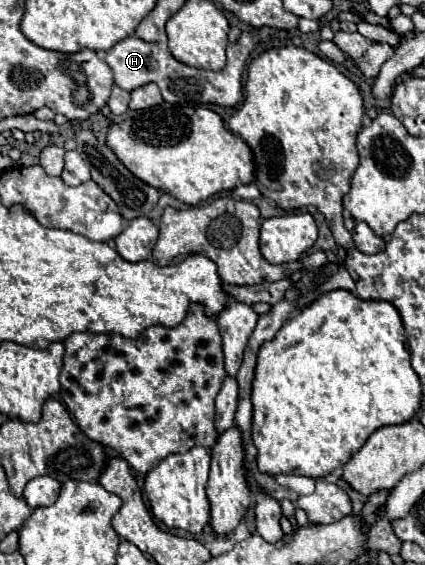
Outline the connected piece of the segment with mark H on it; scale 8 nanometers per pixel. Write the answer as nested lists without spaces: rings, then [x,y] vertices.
[[[260,27],[254,31],[242,31],[236,43],[230,43],[226,49],[228,63],[220,71],[204,71],[190,65],[184,65],[172,57],[168,49],[162,49],[158,43],[146,43],[138,37],[126,37],[118,41],[106,55],[104,61],[114,71],[114,83],[124,91],[134,91],[146,83],[156,83],[162,91],[164,101],[168,103],[190,103],[190,105],[222,105],[236,107],[242,101],[242,71],[256,43],[266,43],[270,39],[288,39],[290,33],[274,27]]]

